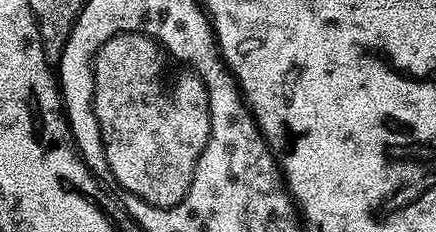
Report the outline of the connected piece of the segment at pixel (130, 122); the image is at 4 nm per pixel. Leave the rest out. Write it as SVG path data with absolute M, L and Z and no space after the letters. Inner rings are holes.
M120 32L114 38L105 38L94 50L90 72L92 86L88 94L92 94L94 114L98 116L100 147L110 177L104 187L117 201L130 198L144 208L172 208L184 203L188 197L184 186L188 182L190 166L210 128L206 96L194 78L194 64L178 56L159 38L143 36L140 32Z

